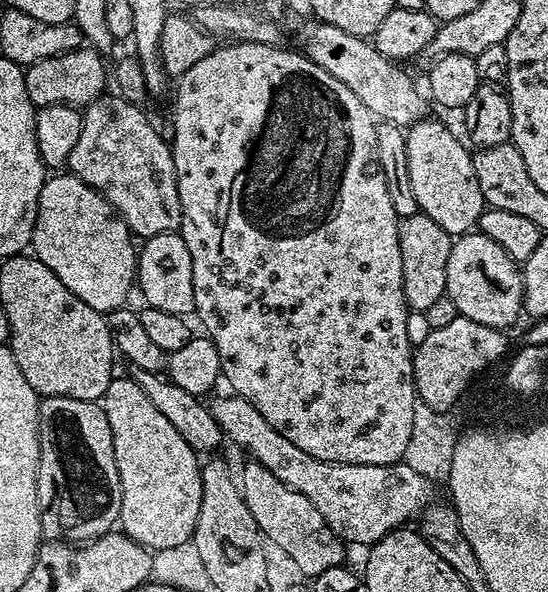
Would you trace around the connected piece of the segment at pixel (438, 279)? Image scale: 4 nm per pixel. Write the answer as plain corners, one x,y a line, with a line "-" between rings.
410,215
399,220
399,244
401,245
401,269
405,285
405,301
413,311
424,311
437,301
437,297
447,294
447,266
453,236
445,233
437,221
428,215

